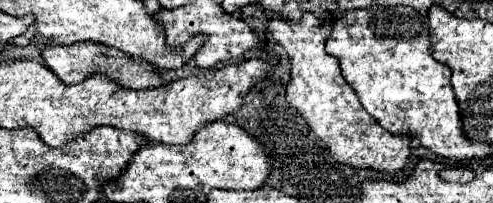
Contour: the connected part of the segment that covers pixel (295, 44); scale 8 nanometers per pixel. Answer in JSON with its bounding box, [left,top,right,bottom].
[269,16,409,174]

